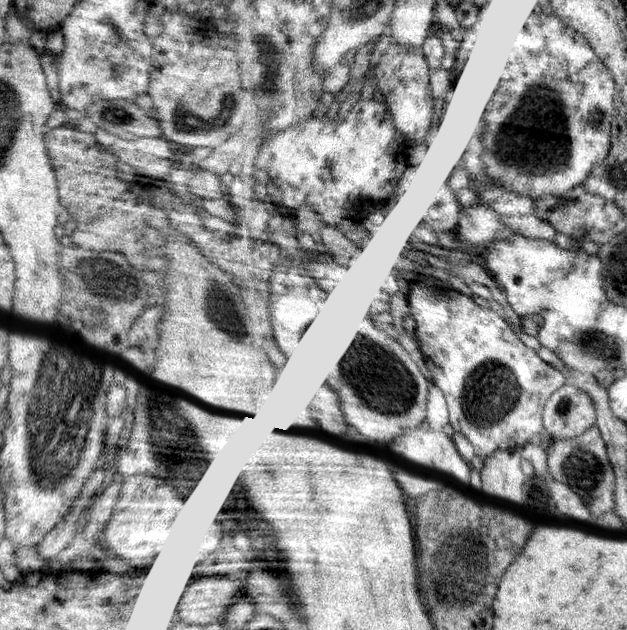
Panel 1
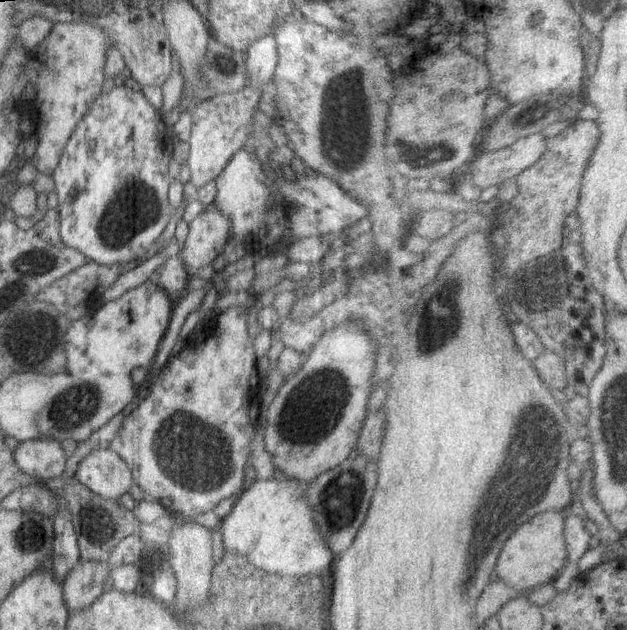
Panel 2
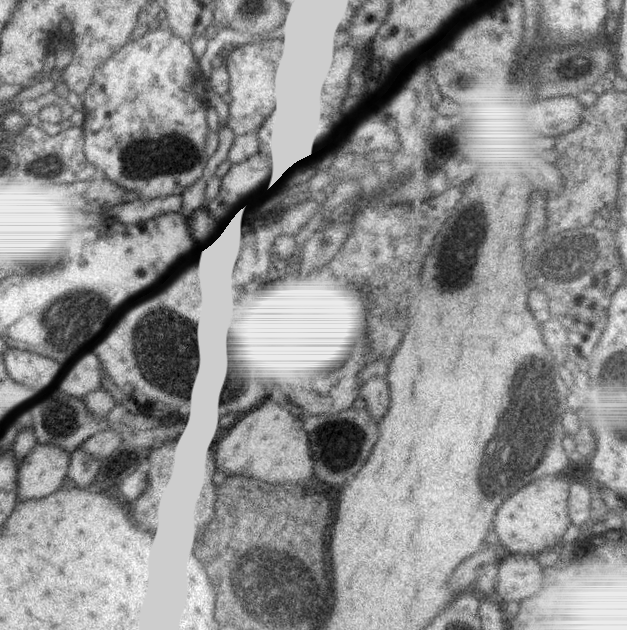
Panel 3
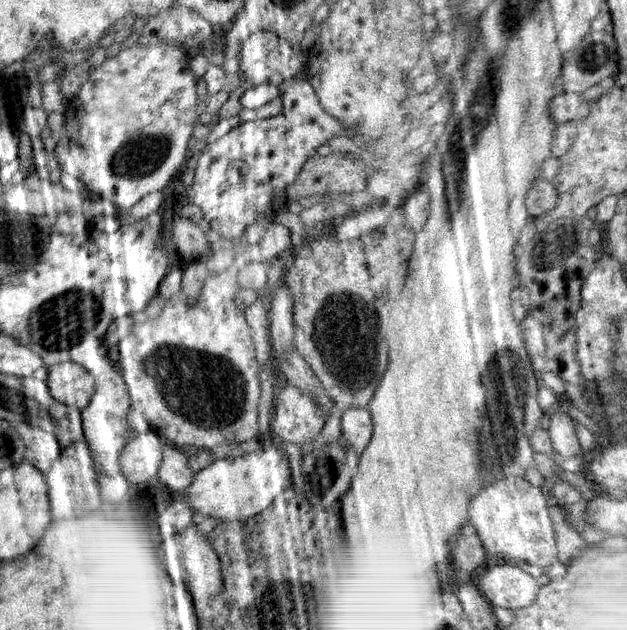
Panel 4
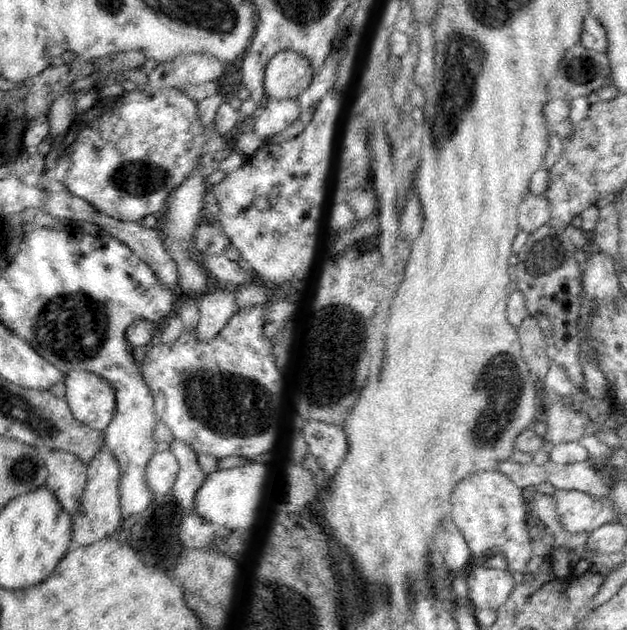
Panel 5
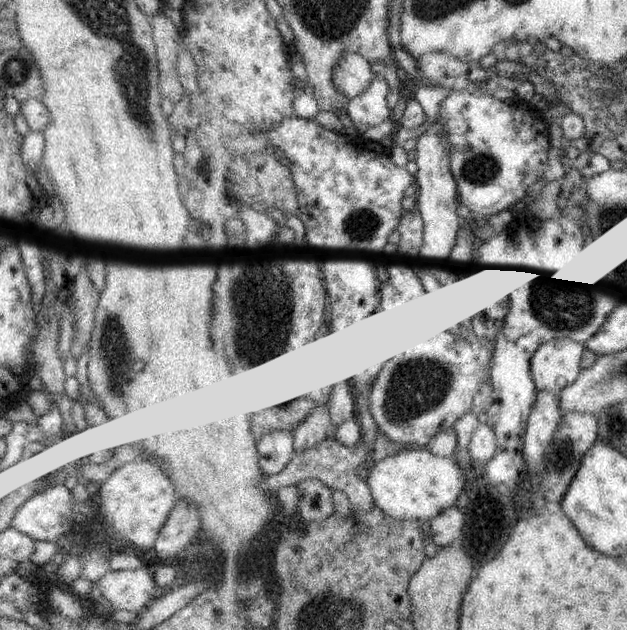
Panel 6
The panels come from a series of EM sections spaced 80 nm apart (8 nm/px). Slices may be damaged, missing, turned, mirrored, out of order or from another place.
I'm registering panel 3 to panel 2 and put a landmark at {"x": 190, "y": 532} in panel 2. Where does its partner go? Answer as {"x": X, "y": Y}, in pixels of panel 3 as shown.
{"x": 165, "y": 434}

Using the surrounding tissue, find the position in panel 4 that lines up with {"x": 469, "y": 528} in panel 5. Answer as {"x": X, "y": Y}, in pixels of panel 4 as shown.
{"x": 484, "y": 522}

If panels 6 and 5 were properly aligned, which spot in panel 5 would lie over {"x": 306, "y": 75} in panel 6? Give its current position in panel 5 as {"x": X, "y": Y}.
{"x": 335, "y": 56}

